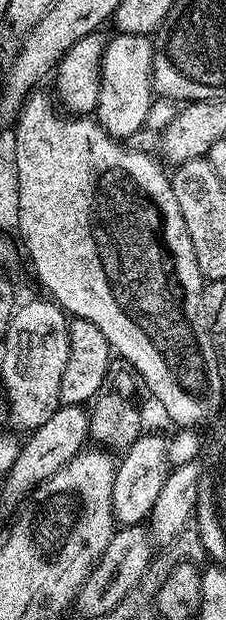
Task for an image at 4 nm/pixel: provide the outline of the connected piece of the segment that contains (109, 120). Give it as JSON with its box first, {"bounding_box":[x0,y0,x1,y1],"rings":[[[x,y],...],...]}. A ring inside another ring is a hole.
{"bounding_box":[94,33,155,139],"rings":[[[141,33],[114,34],[115,38],[108,40],[103,47],[103,58],[101,59],[101,85],[99,87],[99,98],[95,104],[94,116],[99,126],[111,137],[126,139],[133,135],[133,131],[144,128],[147,124],[149,107],[153,100],[153,62],[155,51],[150,36]]]}

